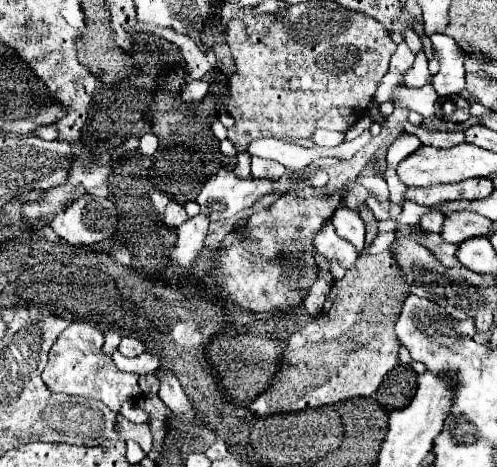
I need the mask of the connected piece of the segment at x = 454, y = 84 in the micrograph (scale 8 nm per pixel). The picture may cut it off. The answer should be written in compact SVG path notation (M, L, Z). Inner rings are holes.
M429 35L429 39L433 43L433 49L437 49L441 55L441 69L433 77L433 89L443 98L458 95L465 87L465 53L447 35Z

